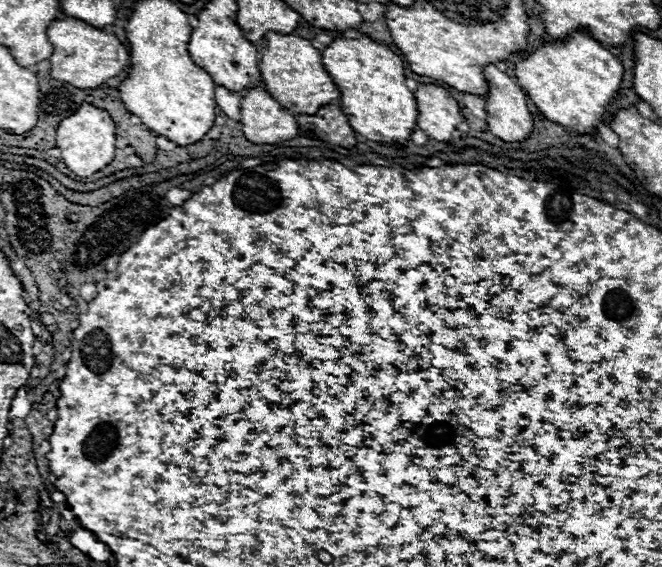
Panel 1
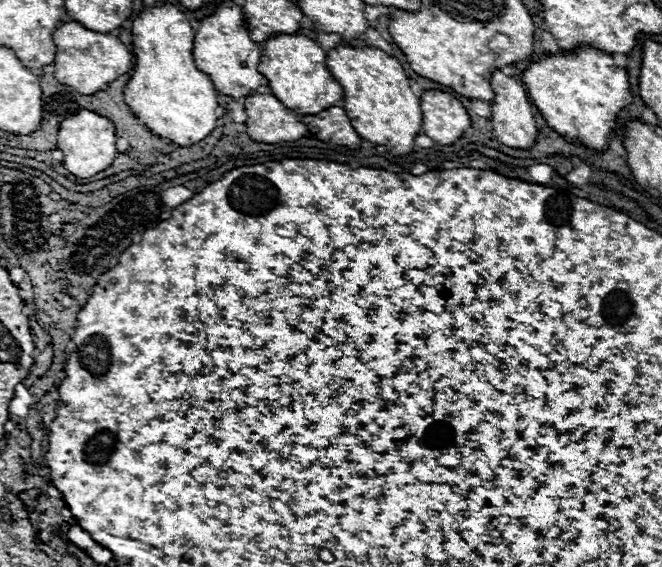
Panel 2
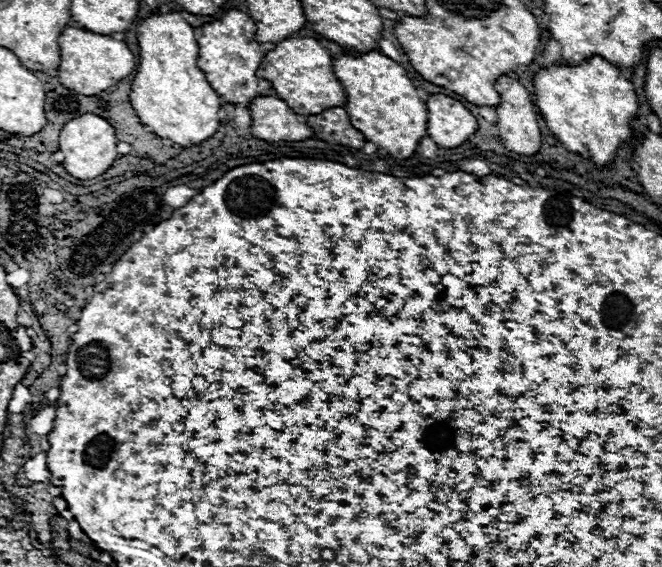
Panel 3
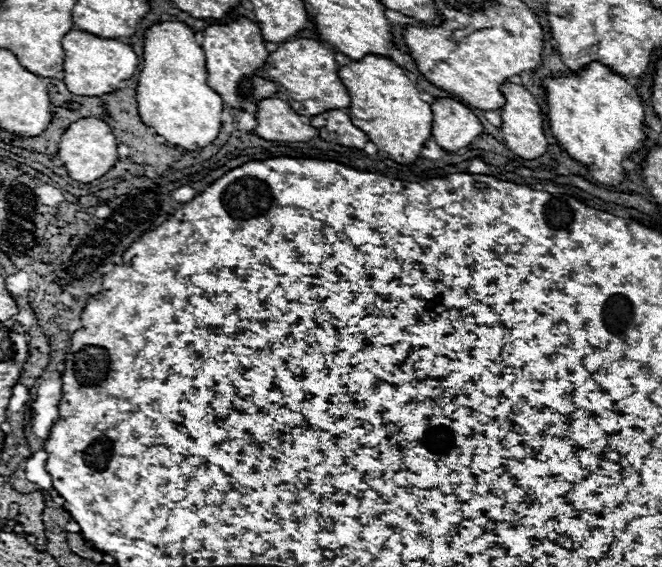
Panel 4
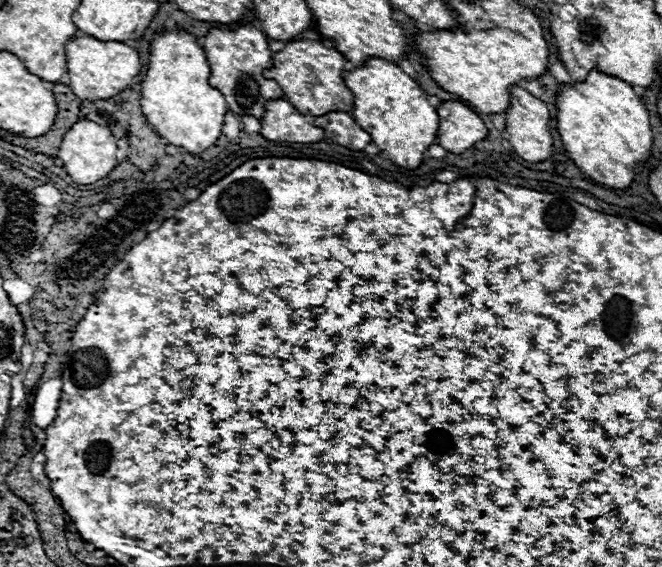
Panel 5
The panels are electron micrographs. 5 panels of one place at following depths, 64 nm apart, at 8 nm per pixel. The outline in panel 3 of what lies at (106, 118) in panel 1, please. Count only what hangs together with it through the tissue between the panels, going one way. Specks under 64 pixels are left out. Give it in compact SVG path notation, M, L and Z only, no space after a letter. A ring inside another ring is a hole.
M84 114L80 118L74 118L60 132L60 152L64 154L62 166L66 168L68 174L72 174L78 180L92 180L92 178L104 174L114 164L114 160L118 158L116 144L118 144L118 140L116 140L114 128L110 126L108 120L104 120L96 114L94 116Z

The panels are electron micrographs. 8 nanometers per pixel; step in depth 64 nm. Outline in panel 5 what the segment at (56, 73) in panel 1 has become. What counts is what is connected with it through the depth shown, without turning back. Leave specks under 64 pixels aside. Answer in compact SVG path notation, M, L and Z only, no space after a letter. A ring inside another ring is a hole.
M92 36L72 38L66 44L66 58L68 58L68 80L70 88L78 98L84 100L108 100L124 92L130 82L140 74L142 62L134 48L126 46L124 42L100 42Z

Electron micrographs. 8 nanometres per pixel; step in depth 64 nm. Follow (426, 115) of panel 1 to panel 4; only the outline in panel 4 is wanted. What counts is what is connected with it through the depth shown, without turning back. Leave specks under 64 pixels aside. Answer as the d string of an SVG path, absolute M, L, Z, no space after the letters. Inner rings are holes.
M438 98L432 104L432 114L432 140L448 152L466 148L484 132L478 116L474 116L470 108L452 98Z

